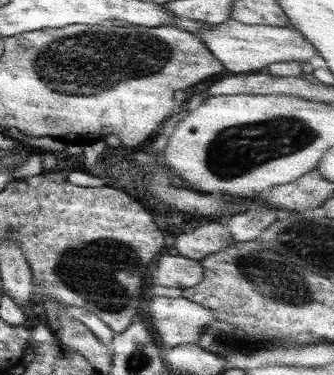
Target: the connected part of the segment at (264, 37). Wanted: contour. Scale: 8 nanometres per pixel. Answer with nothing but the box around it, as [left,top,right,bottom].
[195,19,317,72]

